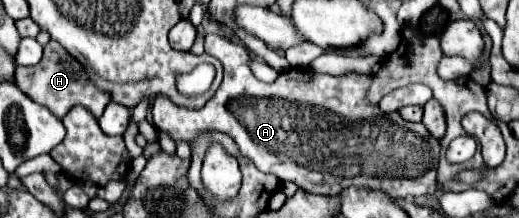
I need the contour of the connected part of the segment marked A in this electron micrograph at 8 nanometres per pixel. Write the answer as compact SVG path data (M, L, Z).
M217 34L205 36L205 52L215 56L223 68L225 76L215 92L215 96L201 110L185 110L175 106L165 96L157 96L153 104L153 124L159 132L171 136L175 144L187 142L193 144L201 132L225 132L239 146L241 156L249 158L261 172L275 174L281 182L295 182L301 190L309 194L335 196L345 188L367 188L381 190L391 198L423 196L443 190L435 182L435 164L439 162L439 140L425 132L423 124L405 122L397 112L383 114L379 106L367 102L367 90L371 76L363 74L345 74L345 76L327 76L315 74L309 76L305 70L291 68L283 72L275 84L265 84L255 78L249 66L249 52L245 46L239 46L231 40L225 40Z

